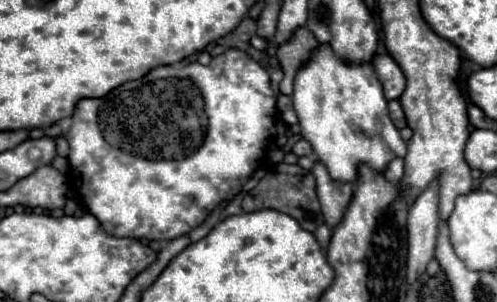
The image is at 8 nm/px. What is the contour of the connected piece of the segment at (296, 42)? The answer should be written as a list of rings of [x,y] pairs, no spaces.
[[[305,26],[297,28],[287,42],[277,46],[277,60],[285,72],[279,84],[281,94],[285,96],[293,94],[293,76],[317,46],[319,46],[317,38]]]

